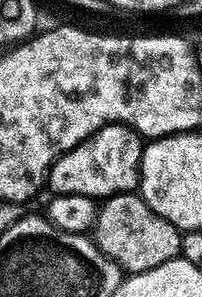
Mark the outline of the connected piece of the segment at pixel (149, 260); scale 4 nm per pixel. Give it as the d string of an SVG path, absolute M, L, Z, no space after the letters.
M136 191L113 193L103 198L96 210L96 222L90 236L97 247L128 275L162 267L162 263L180 256L181 230L162 219L162 215L154 212Z

